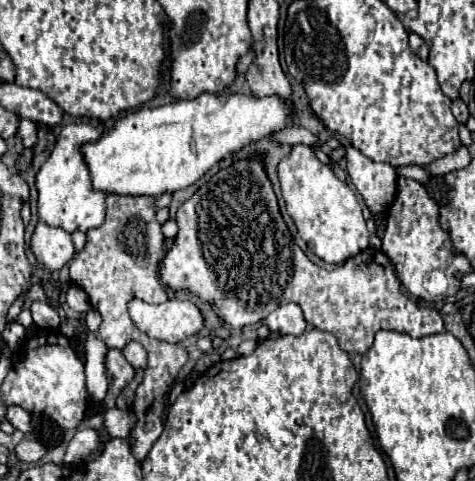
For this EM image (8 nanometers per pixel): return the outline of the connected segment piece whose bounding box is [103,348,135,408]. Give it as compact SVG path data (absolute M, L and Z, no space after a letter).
M109 348L107 352L107 380L109 380L109 392L103 400L105 408L115 408L115 398L119 396L119 392L123 390L123 386L133 378L135 370L133 366L125 360L125 356L115 350Z

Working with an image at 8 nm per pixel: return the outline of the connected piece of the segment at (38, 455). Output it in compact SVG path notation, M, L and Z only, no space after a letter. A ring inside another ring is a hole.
M25 438L23 442L19 442L19 446L15 450L17 450L19 460L27 462L27 464L39 462L47 454L47 448L41 442L37 442L35 438Z

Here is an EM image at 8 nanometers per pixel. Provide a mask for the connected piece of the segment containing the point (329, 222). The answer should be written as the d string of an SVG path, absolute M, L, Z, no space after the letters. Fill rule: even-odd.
M295 144L279 162L277 174L281 194L287 204L287 214L295 220L299 236L307 242L315 256L329 264L341 264L369 246L369 232L357 196L333 174L327 164L315 158L309 146Z

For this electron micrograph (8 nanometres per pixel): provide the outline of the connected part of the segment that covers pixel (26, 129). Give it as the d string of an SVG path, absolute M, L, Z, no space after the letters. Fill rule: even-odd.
M21 120L19 132L17 132L25 144L25 148L35 148L37 144L37 126L31 120Z

